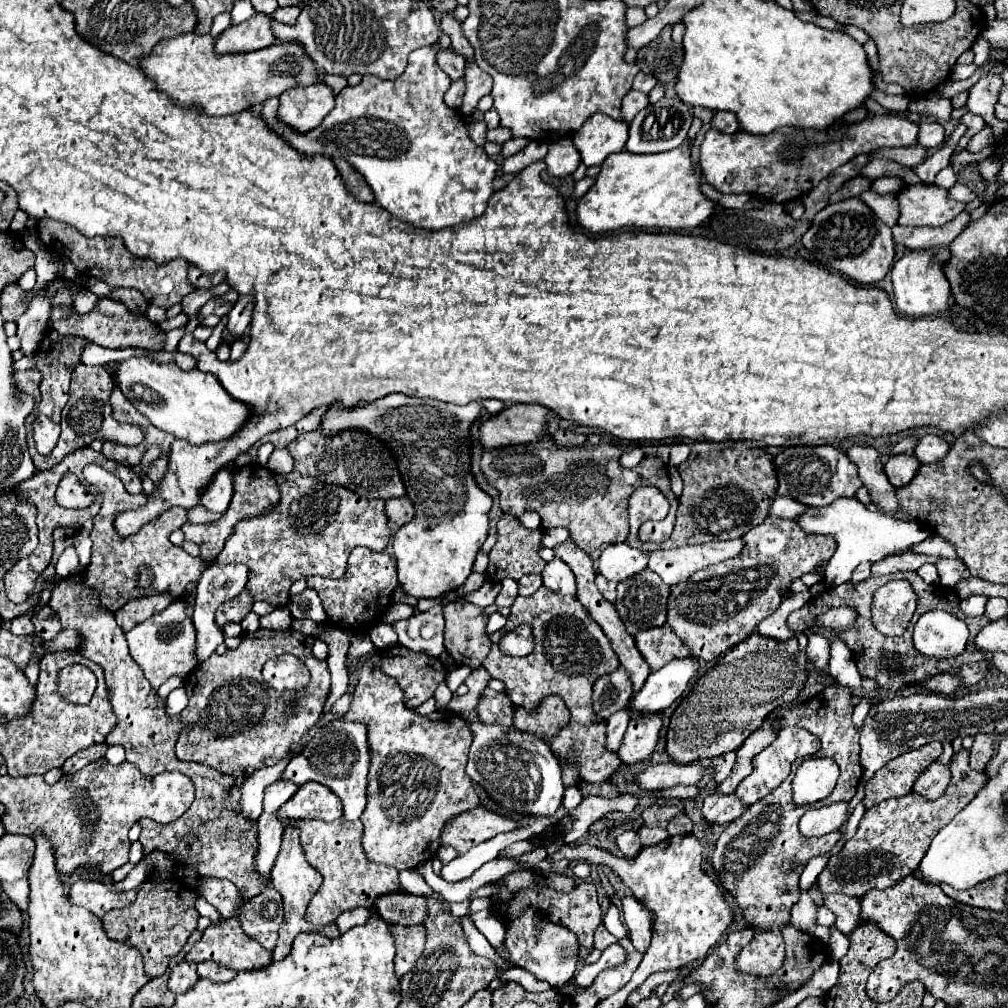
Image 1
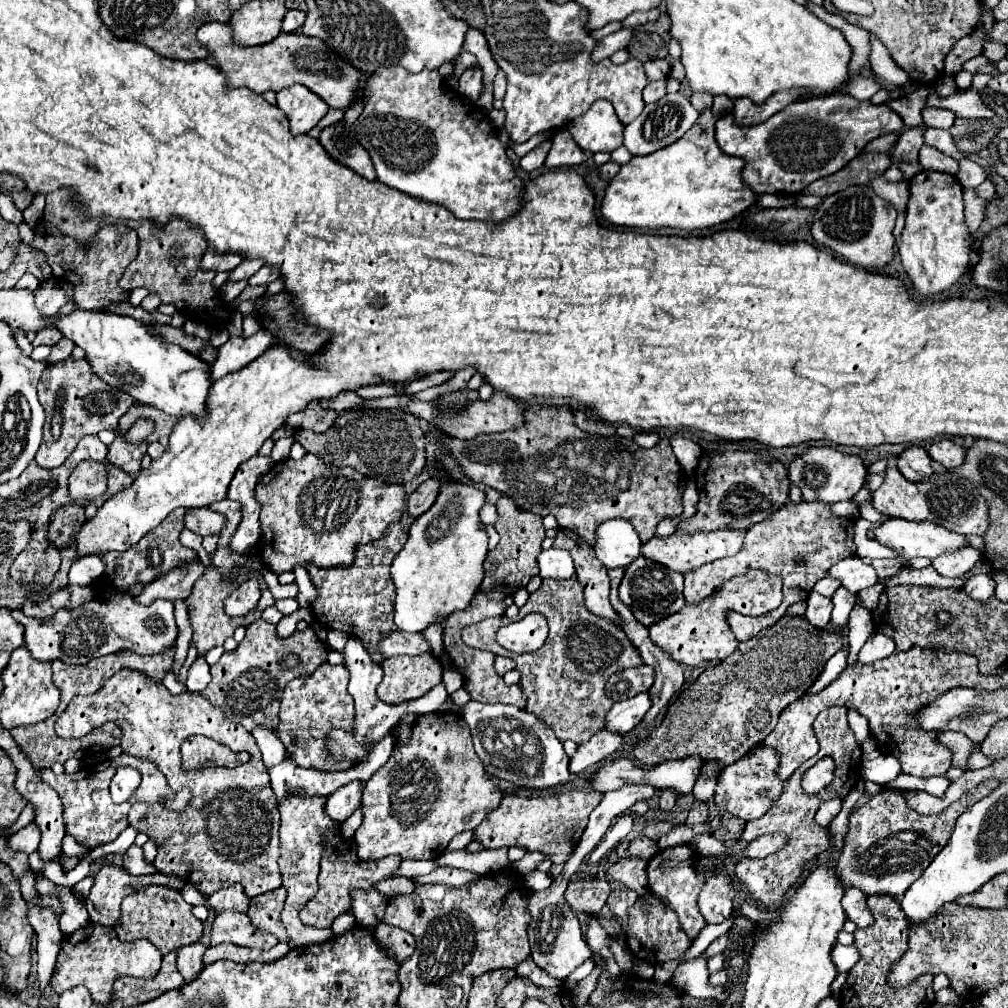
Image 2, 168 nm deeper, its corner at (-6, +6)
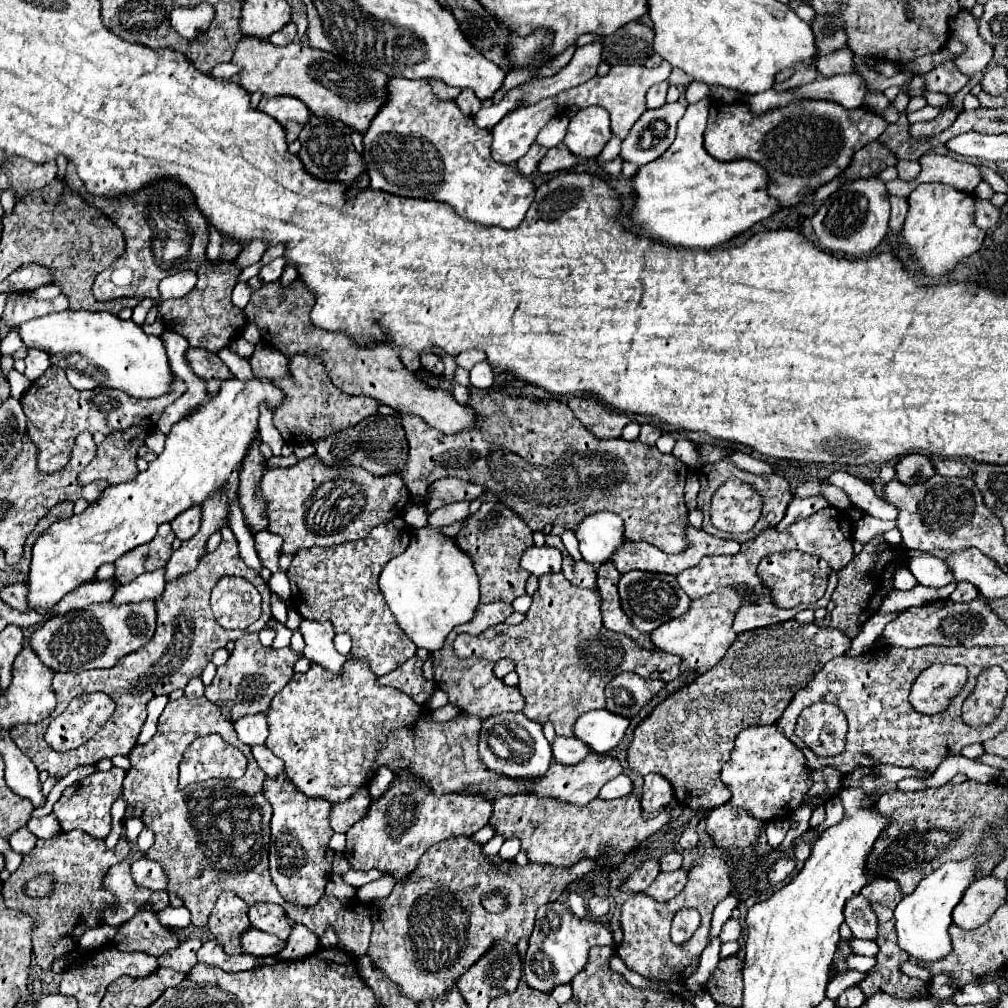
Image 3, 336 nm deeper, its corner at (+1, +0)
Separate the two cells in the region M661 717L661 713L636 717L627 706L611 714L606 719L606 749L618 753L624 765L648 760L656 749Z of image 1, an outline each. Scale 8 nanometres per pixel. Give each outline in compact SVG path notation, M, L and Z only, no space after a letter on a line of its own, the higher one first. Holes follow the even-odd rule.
M626 706L606 719L605 745L608 751L618 753L631 717L633 714L629 712Z
M661 713L647 716L633 716L628 722L623 743L618 750L624 765L637 765L648 760L656 749L659 730L661 729Z

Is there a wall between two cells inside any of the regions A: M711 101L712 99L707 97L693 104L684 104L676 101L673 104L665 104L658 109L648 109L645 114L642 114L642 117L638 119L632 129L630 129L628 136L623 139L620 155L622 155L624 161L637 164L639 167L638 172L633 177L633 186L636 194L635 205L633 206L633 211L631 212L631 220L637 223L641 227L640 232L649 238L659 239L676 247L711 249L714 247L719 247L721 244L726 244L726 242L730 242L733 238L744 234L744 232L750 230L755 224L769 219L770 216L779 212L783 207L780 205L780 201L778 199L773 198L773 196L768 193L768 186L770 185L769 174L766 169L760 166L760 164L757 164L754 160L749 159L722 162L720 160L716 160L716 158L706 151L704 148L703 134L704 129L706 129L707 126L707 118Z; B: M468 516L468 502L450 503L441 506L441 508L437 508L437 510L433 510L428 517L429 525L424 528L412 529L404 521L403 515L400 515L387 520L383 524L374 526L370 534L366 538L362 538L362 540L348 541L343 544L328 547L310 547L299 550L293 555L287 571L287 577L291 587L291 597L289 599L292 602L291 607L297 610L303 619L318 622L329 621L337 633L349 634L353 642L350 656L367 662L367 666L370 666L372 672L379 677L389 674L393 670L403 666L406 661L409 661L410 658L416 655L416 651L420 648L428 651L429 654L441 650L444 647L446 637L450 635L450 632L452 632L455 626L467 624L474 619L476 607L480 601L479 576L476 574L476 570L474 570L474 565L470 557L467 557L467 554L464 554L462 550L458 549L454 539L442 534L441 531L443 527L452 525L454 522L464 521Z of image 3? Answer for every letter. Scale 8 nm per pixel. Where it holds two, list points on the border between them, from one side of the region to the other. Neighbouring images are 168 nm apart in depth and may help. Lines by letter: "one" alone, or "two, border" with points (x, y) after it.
A: two, border (686, 103), (685, 112), (677, 121), (675, 137), (669, 147), (661, 156), (639, 167)
B: two, border (415, 529), (405, 549), (381, 570), (378, 587), (397, 625), (418, 649)

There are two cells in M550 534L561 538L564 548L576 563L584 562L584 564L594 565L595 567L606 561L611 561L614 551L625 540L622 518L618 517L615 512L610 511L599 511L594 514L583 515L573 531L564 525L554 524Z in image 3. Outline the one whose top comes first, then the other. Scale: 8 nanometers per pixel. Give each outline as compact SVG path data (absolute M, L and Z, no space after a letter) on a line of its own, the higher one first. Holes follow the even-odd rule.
M610 511L583 515L573 532L578 538L584 564L595 567L611 561L614 551L625 540L622 518Z
M554 524L550 534L554 534L554 536L556 535L561 538L563 542L562 544L564 544L564 548L566 548L568 554L572 556L573 560L576 563L583 562L582 554L580 554L579 552L580 545L577 540L578 538L576 538L576 535L573 531L571 531L564 525Z

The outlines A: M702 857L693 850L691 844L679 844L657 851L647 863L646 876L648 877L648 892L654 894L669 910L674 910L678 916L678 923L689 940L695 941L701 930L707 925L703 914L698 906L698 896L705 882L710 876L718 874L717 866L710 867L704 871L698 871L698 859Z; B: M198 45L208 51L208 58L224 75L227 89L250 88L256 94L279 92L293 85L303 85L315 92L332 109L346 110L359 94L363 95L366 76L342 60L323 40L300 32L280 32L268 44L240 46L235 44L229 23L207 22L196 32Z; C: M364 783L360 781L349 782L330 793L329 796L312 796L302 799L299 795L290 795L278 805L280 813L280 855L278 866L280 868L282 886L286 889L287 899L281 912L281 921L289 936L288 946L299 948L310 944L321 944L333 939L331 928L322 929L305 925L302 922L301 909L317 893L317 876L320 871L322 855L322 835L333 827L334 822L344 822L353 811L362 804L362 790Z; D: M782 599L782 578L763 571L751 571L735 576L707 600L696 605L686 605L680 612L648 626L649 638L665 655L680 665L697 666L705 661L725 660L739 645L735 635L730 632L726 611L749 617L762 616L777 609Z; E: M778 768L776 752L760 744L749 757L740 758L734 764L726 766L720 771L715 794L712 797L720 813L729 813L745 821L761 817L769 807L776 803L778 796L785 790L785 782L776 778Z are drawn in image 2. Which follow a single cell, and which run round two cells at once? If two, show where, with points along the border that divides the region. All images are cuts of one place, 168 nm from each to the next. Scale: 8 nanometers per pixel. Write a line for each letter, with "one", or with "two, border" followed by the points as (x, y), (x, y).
A: one
B: one
C: two, border (326, 797), (323, 811), (334, 821)
D: one
E: one

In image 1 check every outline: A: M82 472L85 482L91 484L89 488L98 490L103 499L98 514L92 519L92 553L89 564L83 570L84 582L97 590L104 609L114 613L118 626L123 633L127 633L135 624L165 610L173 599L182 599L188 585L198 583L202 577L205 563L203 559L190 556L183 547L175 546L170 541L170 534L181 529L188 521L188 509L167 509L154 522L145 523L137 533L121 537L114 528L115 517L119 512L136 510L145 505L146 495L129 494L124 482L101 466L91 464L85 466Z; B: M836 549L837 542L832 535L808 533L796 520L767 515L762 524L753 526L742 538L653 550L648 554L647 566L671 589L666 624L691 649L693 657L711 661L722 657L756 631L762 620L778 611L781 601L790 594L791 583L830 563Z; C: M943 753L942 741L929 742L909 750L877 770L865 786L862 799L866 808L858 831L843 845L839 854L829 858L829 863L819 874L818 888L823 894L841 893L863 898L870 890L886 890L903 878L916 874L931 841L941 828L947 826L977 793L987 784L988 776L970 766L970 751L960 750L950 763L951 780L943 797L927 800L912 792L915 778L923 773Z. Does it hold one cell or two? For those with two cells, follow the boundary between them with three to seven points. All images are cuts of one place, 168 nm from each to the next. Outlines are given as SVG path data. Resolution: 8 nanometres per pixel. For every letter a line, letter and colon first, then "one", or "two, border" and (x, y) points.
A: two, border (173, 598), (167, 592), (153, 593), (150, 596), (133, 598), (113, 612)
B: two, border (742, 538), (743, 546), (736, 556), (702, 567), (686, 579), (678, 581), (670, 587)
C: two, border (911, 792), (898, 797), (888, 797), (866, 809)

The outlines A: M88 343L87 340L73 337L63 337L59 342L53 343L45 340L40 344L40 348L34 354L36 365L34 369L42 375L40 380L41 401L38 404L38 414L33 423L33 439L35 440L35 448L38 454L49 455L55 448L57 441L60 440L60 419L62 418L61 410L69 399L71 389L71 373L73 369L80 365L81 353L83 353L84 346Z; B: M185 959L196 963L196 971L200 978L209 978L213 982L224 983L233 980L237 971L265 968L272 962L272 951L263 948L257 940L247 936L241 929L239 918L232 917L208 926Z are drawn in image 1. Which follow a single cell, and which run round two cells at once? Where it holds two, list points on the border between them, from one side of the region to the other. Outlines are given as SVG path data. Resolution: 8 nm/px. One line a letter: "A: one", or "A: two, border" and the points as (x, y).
A: one
B: two, border (196, 963), (212, 960), (231, 967), (236, 971)

